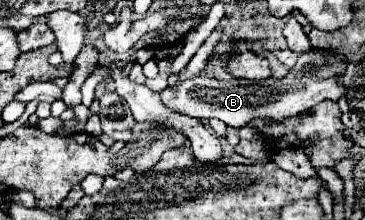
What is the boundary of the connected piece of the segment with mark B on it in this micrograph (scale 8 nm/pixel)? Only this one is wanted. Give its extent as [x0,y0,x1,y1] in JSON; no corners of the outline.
[161,50,345,128]

